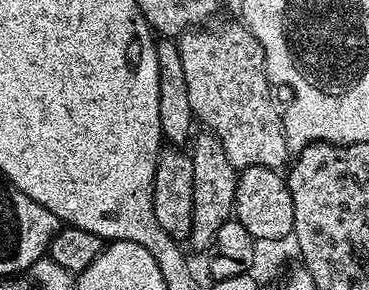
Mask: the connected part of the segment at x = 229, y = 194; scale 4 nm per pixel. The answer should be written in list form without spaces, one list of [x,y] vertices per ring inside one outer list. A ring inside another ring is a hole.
[[[209,131],[195,136],[192,141],[192,227],[188,244],[194,249],[209,250],[216,239],[216,231],[224,227],[226,221],[231,220],[236,199],[236,183],[238,182],[239,170],[228,163],[228,155],[224,155],[224,147],[218,136]]]

